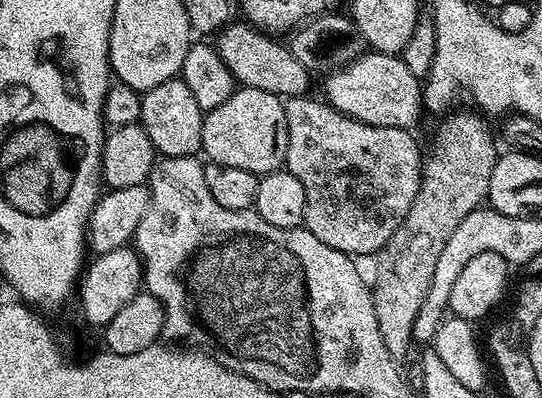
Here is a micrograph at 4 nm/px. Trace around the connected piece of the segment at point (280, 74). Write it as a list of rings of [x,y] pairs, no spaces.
[[[246,22],[228,24],[213,40],[213,46],[219,52],[221,62],[229,66],[236,85],[253,90],[265,90],[280,98],[308,95],[312,73],[308,72],[297,58],[293,58],[286,43],[278,44],[274,35],[268,34]]]

